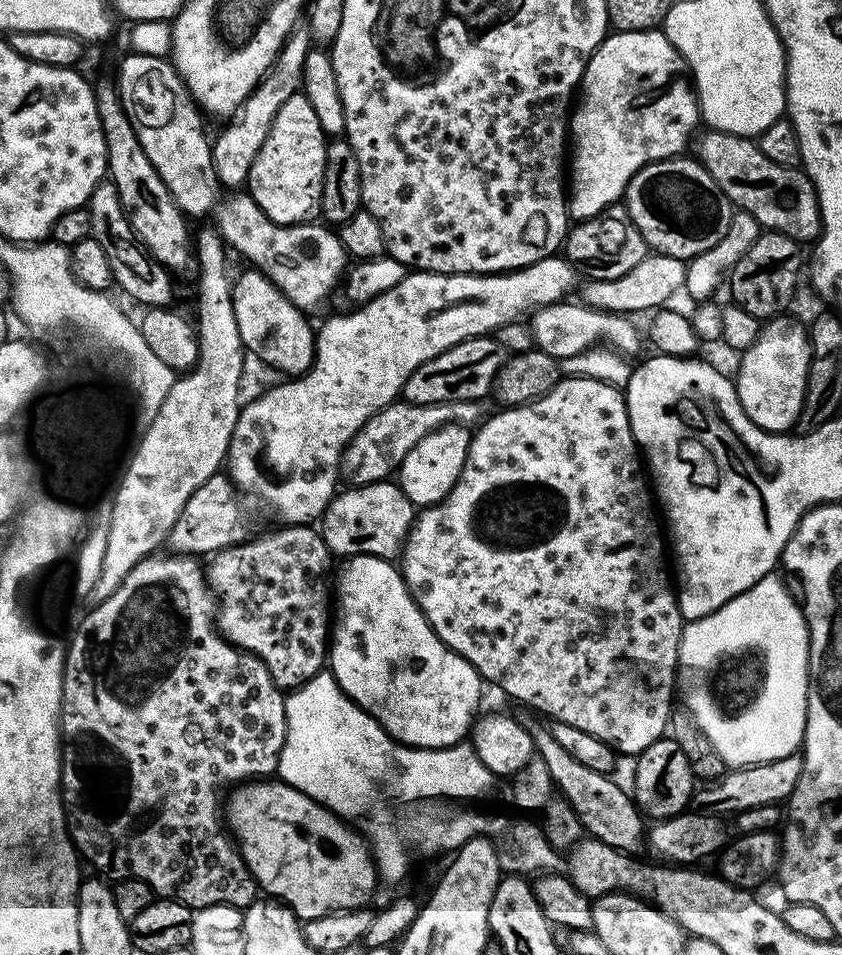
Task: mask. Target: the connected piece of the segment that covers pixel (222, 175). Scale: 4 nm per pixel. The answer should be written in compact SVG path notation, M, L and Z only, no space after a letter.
M295 29L289 36L267 75L244 102L236 118L238 120L213 141L212 160L215 163L215 172L221 185L227 189L239 189L236 187L241 187L247 181L249 170L269 136L276 114L289 98L297 95L303 85L305 59L311 51L312 39L309 31L302 29Z

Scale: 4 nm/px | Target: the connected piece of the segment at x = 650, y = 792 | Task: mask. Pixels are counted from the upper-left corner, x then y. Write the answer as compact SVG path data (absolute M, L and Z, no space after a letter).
M661 737L658 742L651 743L646 750L640 752L634 764L636 768L632 797L645 817L653 821L668 820L687 811L696 792L696 775L689 764L684 747L676 739Z

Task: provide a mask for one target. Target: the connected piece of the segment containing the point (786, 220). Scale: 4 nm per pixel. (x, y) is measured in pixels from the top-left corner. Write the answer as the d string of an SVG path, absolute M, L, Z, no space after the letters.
M715 130L705 133L704 137L699 137L698 159L710 178L718 182L733 209L752 215L769 232L781 232L797 242L819 241L822 231L820 203L816 197L816 185L807 172L770 162L755 139Z

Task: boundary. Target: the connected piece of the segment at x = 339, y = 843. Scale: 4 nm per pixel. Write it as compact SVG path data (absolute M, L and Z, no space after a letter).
M279 778L244 782L233 792L236 793L228 802L226 818L227 821L229 818L240 835L238 847L241 855L257 885L263 891L265 888L270 895L285 900L289 909L301 910L313 904L320 908L316 910L352 910L357 907L356 895L366 891L375 882L376 876L378 880L378 868L365 837L357 829L356 833L354 829L347 828L352 826L317 800L309 798L305 792L292 788Z

